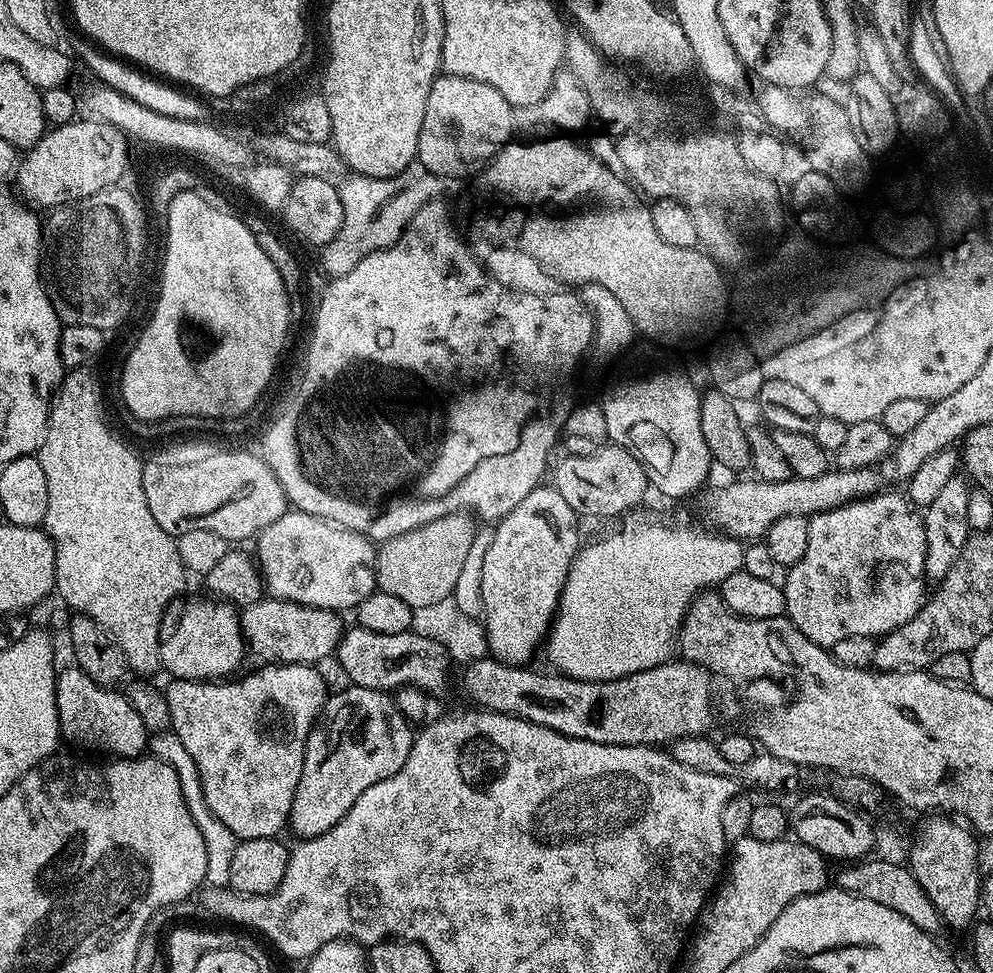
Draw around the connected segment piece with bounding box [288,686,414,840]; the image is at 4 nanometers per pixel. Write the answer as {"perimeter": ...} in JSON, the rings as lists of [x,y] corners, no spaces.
{"perimeter":[[[347,687],[341,692],[333,691],[324,701],[320,715],[312,726],[312,733],[308,736],[308,743],[304,746],[300,781],[288,815],[288,824],[297,832],[297,837],[306,840],[318,834],[326,834],[326,830],[338,823],[350,810],[350,806],[354,806],[354,802],[362,798],[362,790],[370,790],[370,786],[398,774],[406,758],[410,758],[414,728],[404,717],[402,710],[398,710],[395,699],[386,692]]]}

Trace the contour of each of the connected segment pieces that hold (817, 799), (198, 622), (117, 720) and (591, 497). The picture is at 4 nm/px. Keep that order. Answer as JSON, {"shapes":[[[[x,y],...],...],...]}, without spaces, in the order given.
{"shapes":[[[[812,792],[809,796],[802,797],[790,808],[791,835],[800,843],[818,850],[818,854],[822,854],[829,861],[863,861],[873,855],[877,829],[864,817],[867,815],[863,811],[857,810],[839,795],[836,796],[823,796],[820,792]]],[[[207,599],[173,602],[164,613],[164,620],[160,623],[160,666],[165,673],[169,672],[169,677],[216,682],[231,677],[240,659],[246,656],[240,612],[227,602]]],[[[61,667],[56,677],[56,705],[60,734],[65,741],[80,748],[93,748],[105,752],[108,758],[131,758],[145,755],[150,744],[150,734],[138,718],[138,710],[130,706],[127,695],[112,686],[94,682],[81,668]]],[[[609,442],[594,454],[564,454],[561,457],[551,469],[550,484],[558,490],[558,494],[562,494],[563,500],[569,504],[570,510],[576,512],[577,517],[597,516],[600,520],[606,519],[607,516],[623,517],[639,509],[643,505],[640,503],[643,502],[644,495],[650,492],[648,472],[644,463],[634,454],[630,454],[630,450],[617,444]]]]}

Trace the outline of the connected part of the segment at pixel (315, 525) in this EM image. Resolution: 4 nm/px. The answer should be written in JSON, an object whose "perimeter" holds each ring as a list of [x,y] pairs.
{"perimeter":[[[289,510],[282,514],[282,518],[278,518],[278,522],[270,522],[270,526],[262,529],[255,537],[255,544],[254,556],[264,577],[267,595],[273,600],[289,600],[302,606],[325,608],[340,614],[343,608],[354,610],[370,593],[377,591],[376,548],[373,541],[341,524],[333,524],[331,520]]]}

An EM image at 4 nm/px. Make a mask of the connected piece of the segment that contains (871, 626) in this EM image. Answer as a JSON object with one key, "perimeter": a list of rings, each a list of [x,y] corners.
{"perimeter":[[[881,490],[875,496],[866,496],[863,500],[852,500],[848,504],[838,506],[834,510],[826,510],[818,515],[811,517],[808,522],[810,535],[806,541],[806,554],[798,558],[796,564],[787,569],[788,577],[782,580],[784,597],[786,598],[785,613],[795,628],[806,638],[810,638],[815,644],[821,646],[831,646],[842,642],[842,638],[854,638],[855,636],[871,636],[879,638],[887,636],[888,633],[898,630],[900,626],[906,626],[912,618],[920,613],[926,601],[924,594],[924,563],[926,562],[926,530],[924,529],[924,517],[918,511],[915,504],[908,499],[907,495],[896,492]]]}

